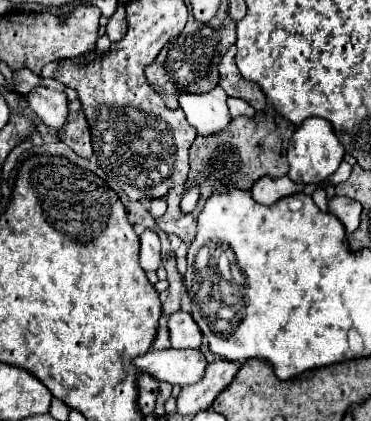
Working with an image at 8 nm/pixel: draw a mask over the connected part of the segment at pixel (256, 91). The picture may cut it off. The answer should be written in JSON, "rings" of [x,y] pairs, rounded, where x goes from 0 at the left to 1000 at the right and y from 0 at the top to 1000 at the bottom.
{"rings":[[[625,107],[588,154],[588,173],[593,173],[588,207],[598,207],[615,230],[647,230],[647,235],[668,240],[690,264],[712,264],[712,254],[717,254],[712,221],[701,216],[701,207],[690,197],[652,188],[631,135],[636,135],[636,112]]]}

